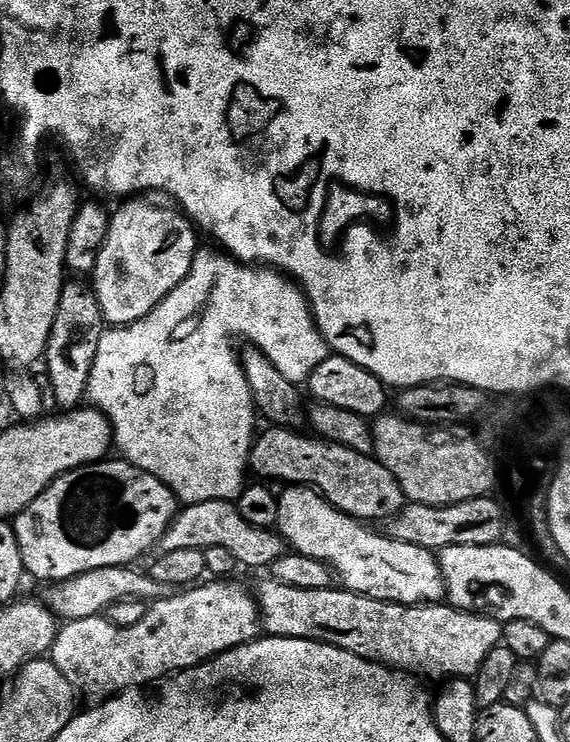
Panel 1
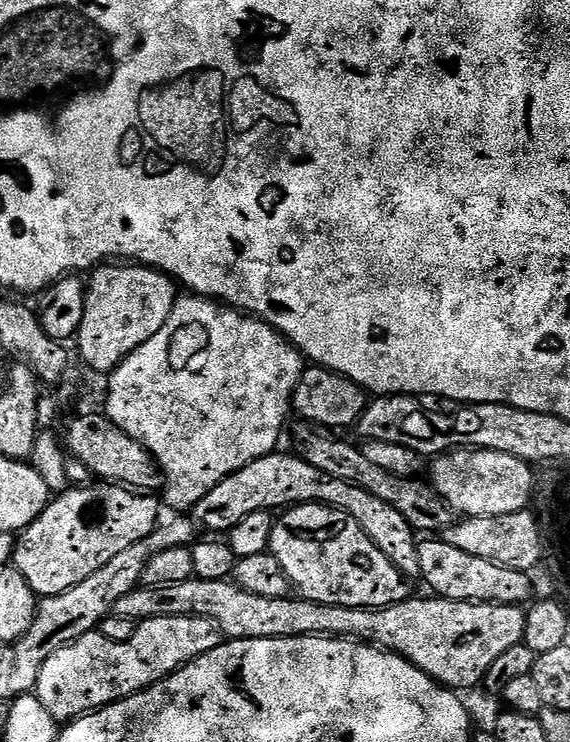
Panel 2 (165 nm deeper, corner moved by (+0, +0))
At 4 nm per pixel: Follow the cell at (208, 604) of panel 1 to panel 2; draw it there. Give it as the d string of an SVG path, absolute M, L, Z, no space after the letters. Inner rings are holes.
M158 616L153 620L143 621L137 627L134 638L129 640L111 640L99 630L87 632L82 638L72 644L64 644L52 652L50 658L46 658L38 674L34 695L41 700L42 706L50 712L54 720L71 722L87 713L107 708L117 700L125 700L160 680L168 679L190 661L217 648L221 642L216 623L206 616Z

